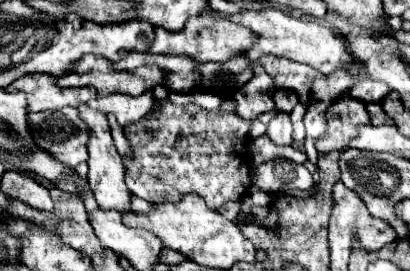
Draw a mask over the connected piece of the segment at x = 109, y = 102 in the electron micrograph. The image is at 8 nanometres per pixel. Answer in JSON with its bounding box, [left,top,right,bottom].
[87,93,154,125]

